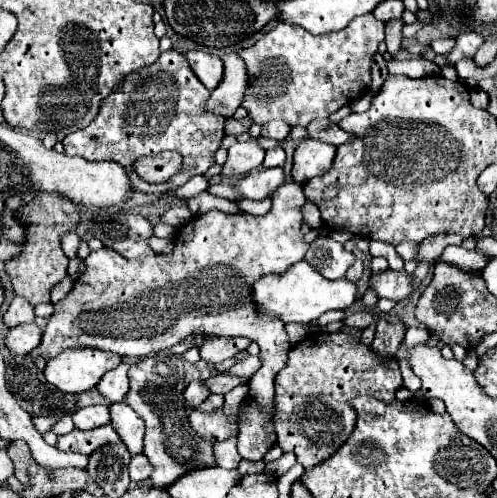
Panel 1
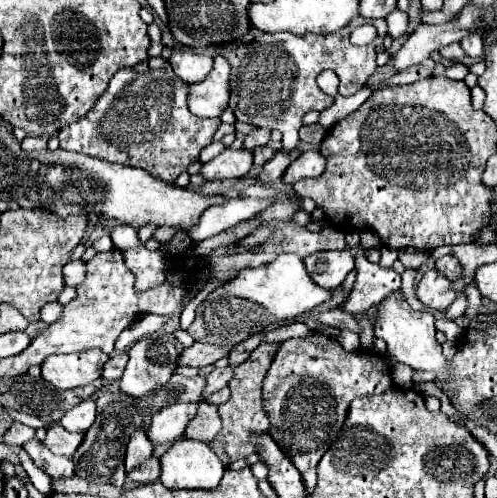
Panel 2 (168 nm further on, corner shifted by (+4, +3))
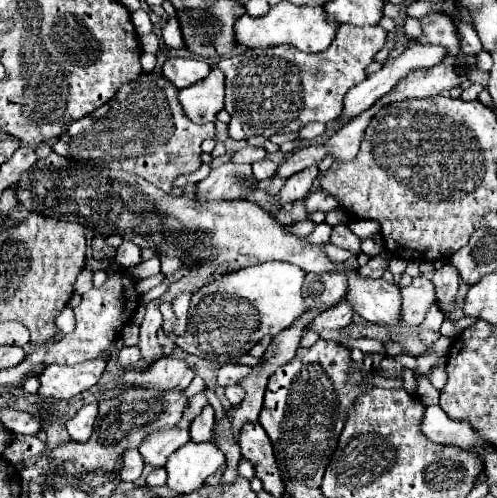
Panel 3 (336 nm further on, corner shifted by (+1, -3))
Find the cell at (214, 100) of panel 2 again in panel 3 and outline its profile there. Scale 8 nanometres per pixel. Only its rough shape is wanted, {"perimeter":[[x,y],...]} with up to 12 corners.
{"perimeter":[[224,75],[178,91],[178,103],[194,123],[216,121],[224,107]]}

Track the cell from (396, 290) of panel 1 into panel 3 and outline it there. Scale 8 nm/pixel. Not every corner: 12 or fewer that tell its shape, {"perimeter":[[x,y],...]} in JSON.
{"perimeter":[[340,301],[322,311],[310,331],[344,329],[352,321],[354,309]]}

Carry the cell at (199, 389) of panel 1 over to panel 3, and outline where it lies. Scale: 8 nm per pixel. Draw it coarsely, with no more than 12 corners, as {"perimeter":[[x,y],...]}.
{"perimeter":[[186,429],[148,435],[138,447],[146,465],[164,467],[190,435]]}

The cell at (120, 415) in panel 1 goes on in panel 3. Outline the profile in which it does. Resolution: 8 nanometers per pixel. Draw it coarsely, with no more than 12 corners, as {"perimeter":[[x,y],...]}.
{"perimeter":[[130,449],[122,457],[120,479],[136,481],[144,463],[138,449]]}

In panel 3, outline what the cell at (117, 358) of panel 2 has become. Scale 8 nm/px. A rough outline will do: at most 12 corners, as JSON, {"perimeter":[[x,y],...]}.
{"perimeter":[[124,347],[118,353],[122,367],[140,363],[138,347]]}

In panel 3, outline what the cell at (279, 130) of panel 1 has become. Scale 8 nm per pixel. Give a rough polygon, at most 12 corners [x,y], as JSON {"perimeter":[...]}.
{"perimeter":[[244,147],[232,163],[256,163],[266,157],[264,147]]}

